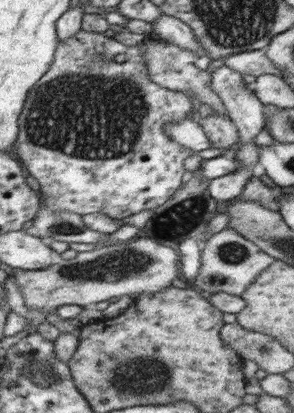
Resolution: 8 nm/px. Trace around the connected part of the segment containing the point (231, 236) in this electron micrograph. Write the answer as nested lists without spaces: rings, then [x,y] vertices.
[[[223,229],[213,234],[201,245],[201,268],[198,276],[190,283],[194,288],[203,289],[210,294],[227,293],[228,295],[241,296],[243,291],[255,281],[255,277],[267,269],[275,259],[264,253],[257,245],[244,239],[234,230]]]

